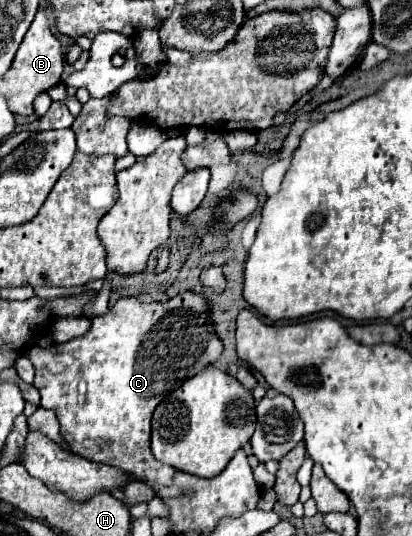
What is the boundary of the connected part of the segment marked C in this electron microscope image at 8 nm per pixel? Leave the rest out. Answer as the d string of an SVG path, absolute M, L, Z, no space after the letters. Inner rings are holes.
M182 292L168 302L152 304L144 304L136 298L122 298L104 316L94 316L92 328L84 336L64 344L52 344L50 348L32 346L28 350L28 358L36 370L34 386L42 396L40 406L56 414L68 450L94 462L112 464L138 480L144 478L156 484L172 482L176 470L158 462L150 452L152 412L162 398L218 360L220 354L222 342L210 322L208 302L204 296L192 292Z

